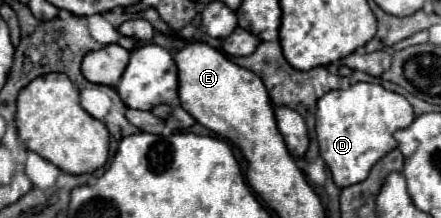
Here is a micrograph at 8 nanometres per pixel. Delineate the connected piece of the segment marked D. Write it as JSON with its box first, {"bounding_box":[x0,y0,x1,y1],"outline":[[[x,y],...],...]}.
{"bounding_box":[317,83,413,189],"outline":[[[355,83],[347,91],[335,89],[325,93],[317,103],[317,139],[323,161],[339,189],[365,181],[371,167],[397,147],[393,133],[413,123],[409,101],[377,83]]]}

